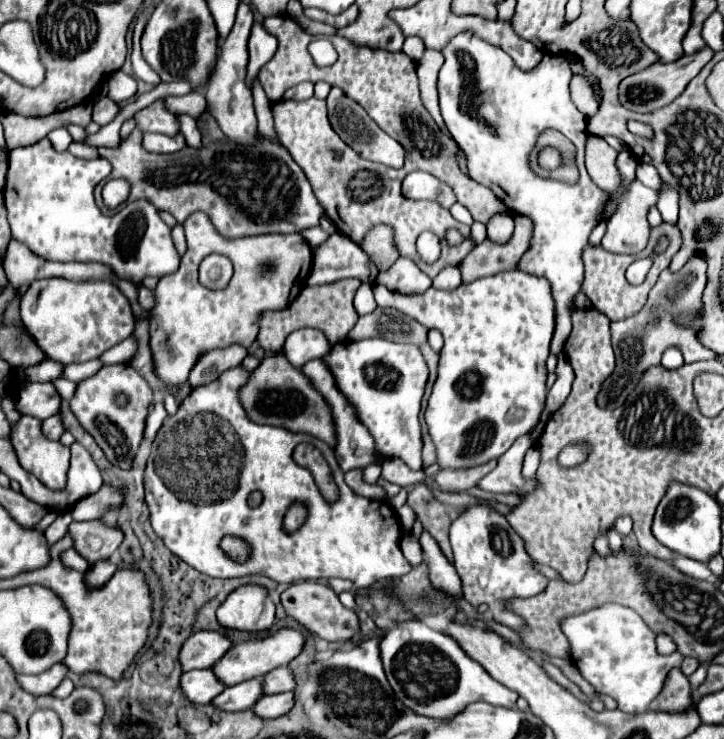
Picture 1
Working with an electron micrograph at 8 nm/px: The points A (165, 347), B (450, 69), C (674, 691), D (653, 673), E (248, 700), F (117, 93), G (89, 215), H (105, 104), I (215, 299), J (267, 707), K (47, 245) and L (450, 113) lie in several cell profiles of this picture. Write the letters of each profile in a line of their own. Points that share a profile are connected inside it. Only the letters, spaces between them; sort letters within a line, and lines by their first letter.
A I
B L
C
D
E
F
G K
H
J

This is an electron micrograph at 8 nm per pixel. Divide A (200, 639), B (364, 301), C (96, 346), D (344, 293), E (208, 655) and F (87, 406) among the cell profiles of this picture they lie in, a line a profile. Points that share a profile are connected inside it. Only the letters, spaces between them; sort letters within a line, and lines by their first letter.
A E
B
C
D
F

